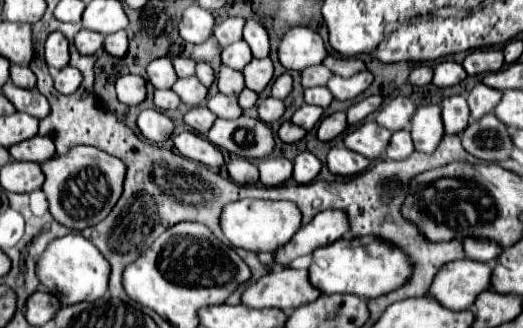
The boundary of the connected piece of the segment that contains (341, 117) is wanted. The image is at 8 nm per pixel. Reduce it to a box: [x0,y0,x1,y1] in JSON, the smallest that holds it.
[317,111,347,141]

